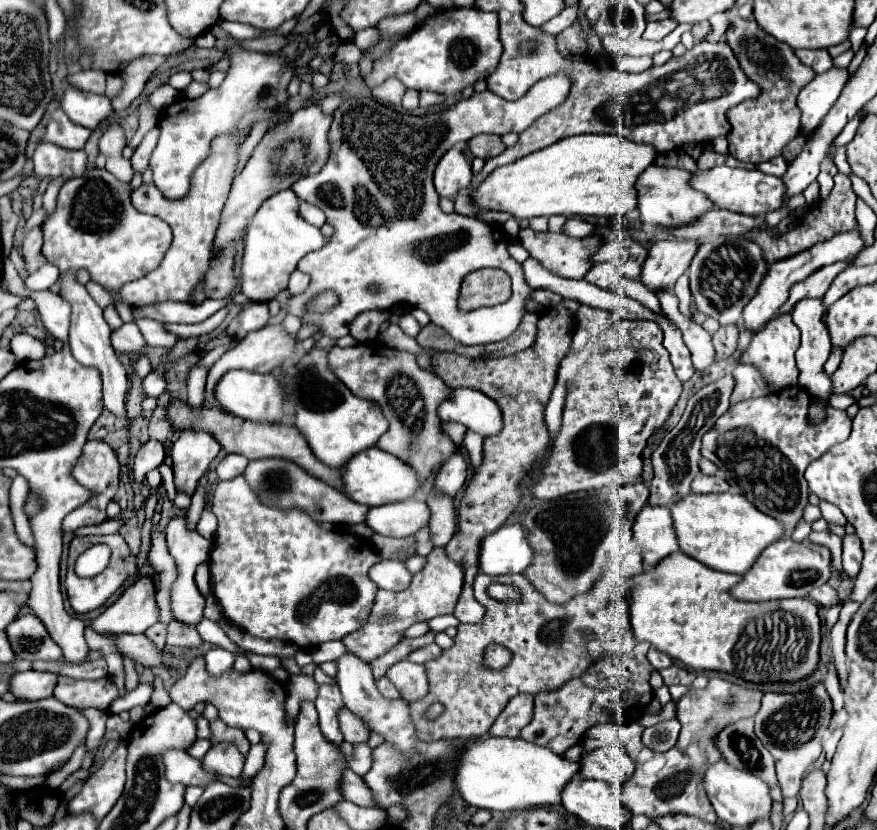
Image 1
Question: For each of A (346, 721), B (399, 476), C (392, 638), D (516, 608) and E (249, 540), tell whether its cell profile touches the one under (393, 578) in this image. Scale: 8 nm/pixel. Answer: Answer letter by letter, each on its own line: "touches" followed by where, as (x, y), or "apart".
A: apart
B: apart
C: touches (397, 590)
D: apart
E: touches (369, 575)

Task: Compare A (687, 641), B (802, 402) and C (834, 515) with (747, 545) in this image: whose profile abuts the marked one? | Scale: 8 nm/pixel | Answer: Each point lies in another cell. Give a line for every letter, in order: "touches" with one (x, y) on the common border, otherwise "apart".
A: touches (708, 565)
B: touches (760, 509)
C: apart

